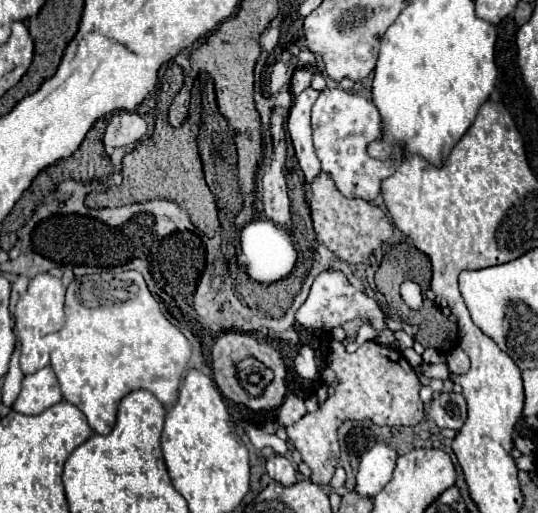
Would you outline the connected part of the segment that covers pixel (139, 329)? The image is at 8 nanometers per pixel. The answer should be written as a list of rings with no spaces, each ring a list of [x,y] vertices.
[[[138,271],[122,273],[98,273],[76,277],[66,291],[66,323],[58,333],[44,335],[40,339],[26,341],[24,345],[38,345],[52,357],[52,369],[60,381],[60,389],[66,401],[76,405],[88,419],[90,427],[108,435],[116,423],[116,411],[120,399],[138,389],[146,389],[156,395],[164,405],[172,405],[178,399],[178,385],[182,373],[190,361],[190,343],[160,311],[158,301],[148,291],[144,277]]]

